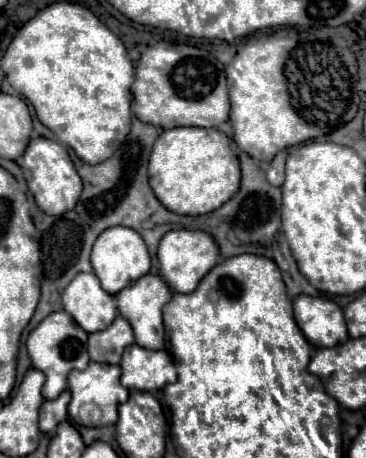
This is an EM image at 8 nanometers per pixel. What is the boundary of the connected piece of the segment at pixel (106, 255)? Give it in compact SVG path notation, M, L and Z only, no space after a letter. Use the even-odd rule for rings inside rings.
M113 226L101 232L99 238L95 240L93 252L91 252L91 264L93 264L93 272L99 278L103 290L107 290L109 294L117 294L119 290L127 288L131 282L139 280L143 274L149 272L151 258L149 258L143 238L133 228Z

